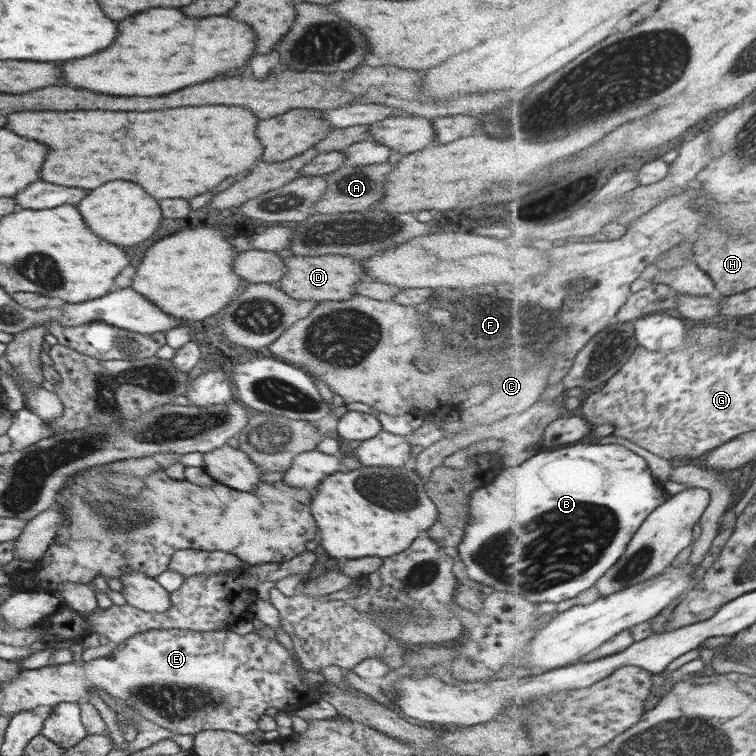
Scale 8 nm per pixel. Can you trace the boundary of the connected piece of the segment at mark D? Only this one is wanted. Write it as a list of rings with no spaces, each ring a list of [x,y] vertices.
[[[325,254],[321,256],[295,256],[283,259],[285,273],[276,283],[276,287],[293,300],[340,301],[355,295],[353,285],[364,279],[361,259],[351,256]]]

